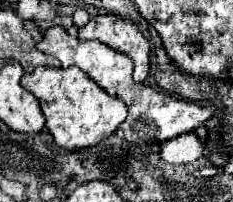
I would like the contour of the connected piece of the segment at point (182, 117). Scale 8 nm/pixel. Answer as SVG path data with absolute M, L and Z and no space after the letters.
M54 26L54 28L44 32L44 40L40 42L38 50L58 58L64 68L78 66L92 80L96 80L96 84L102 86L110 96L124 100L124 104L128 106L128 118L120 124L120 128L122 128L124 138L128 142L152 144L152 142L164 142L164 140L176 138L180 134L192 132L194 128L202 126L216 112L214 105L200 106L198 103L175 98L148 86L148 84L136 84L132 80L134 66L132 66L132 60L128 56L124 56L118 50L112 50L112 48L108 48L102 42L96 42L96 40L82 42L76 36L70 36L68 30L64 30L60 26Z

